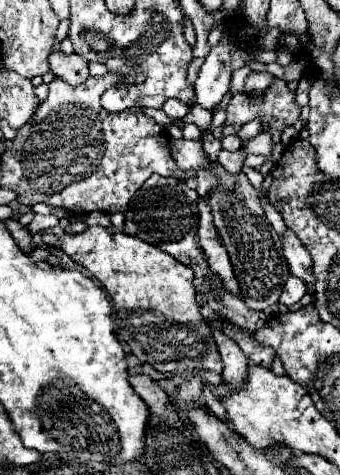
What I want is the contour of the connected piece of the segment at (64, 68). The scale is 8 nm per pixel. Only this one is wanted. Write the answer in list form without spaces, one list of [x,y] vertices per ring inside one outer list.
[[[53,52],[49,56],[49,64],[51,70],[71,86],[79,86],[83,84],[83,80],[89,78],[89,62],[79,58],[77,54],[67,56],[63,52]]]

